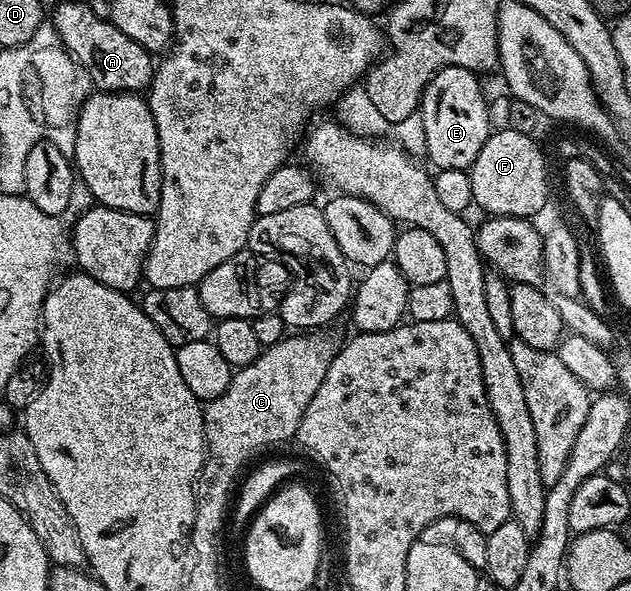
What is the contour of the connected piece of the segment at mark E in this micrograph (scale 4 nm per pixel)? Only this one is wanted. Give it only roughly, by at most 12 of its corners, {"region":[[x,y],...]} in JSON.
{"region":[[466,67],[430,78],[418,112],[436,169],[471,169],[490,101]]}

